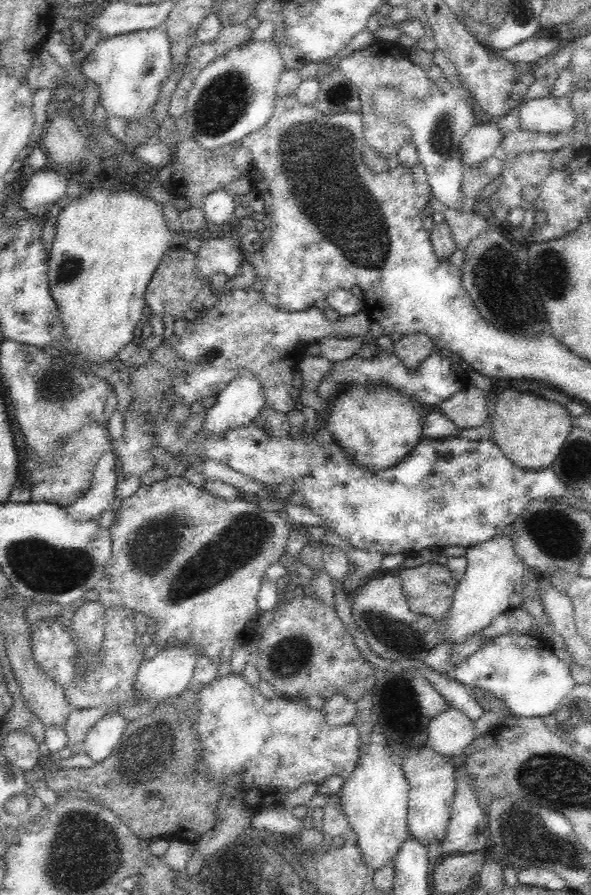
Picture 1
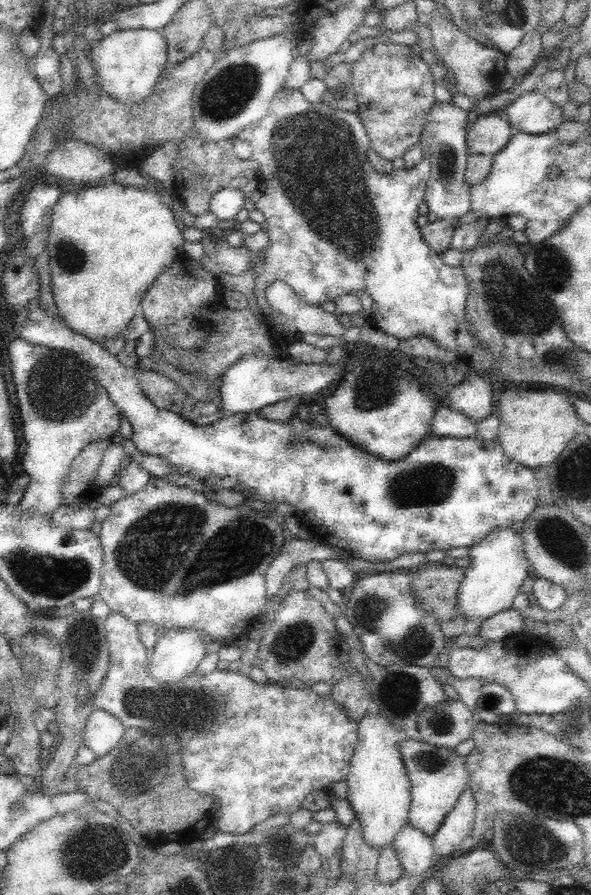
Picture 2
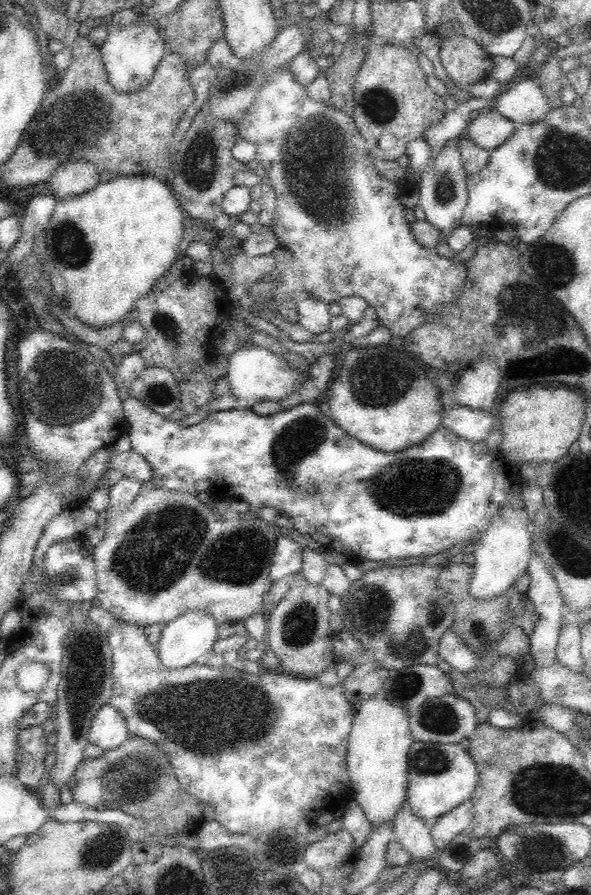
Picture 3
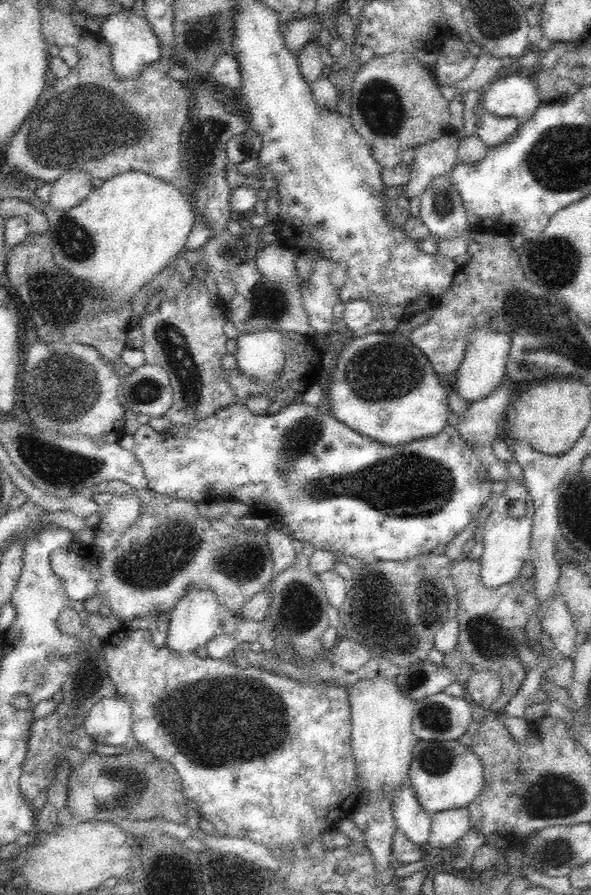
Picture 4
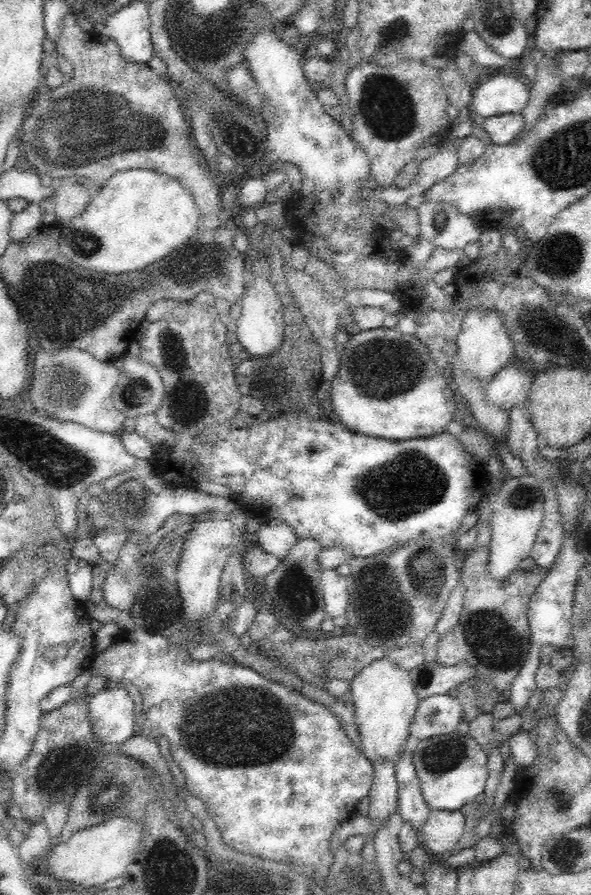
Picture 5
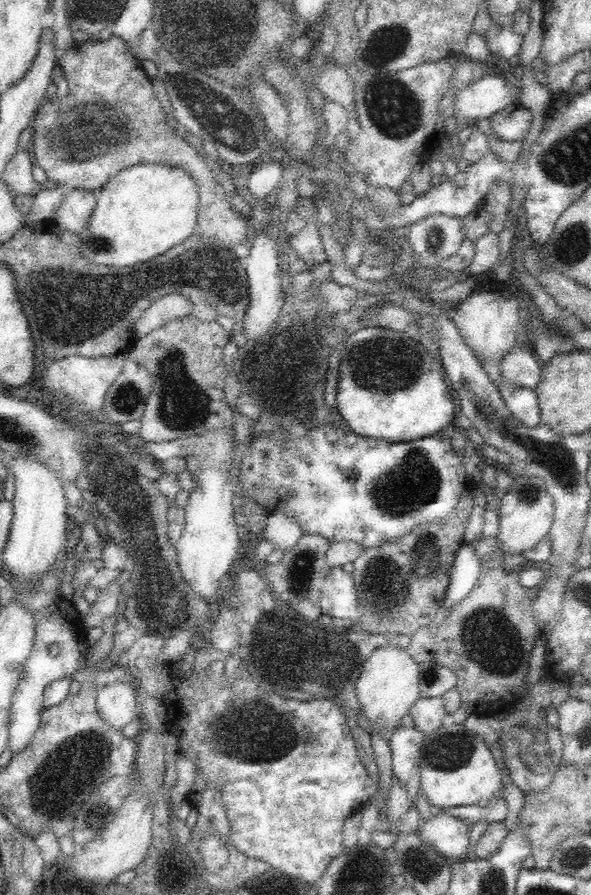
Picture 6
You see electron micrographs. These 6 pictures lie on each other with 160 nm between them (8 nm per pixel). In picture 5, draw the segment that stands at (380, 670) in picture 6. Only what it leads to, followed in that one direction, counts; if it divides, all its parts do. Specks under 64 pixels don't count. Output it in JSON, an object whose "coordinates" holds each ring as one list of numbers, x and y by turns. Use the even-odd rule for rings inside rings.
{"coordinates":[[376,660,350,681,350,693,360,736,360,752,364,753,372,764,390,761,395,766,397,760,404,756,413,715,421,702,409,672,397,668,390,660]]}

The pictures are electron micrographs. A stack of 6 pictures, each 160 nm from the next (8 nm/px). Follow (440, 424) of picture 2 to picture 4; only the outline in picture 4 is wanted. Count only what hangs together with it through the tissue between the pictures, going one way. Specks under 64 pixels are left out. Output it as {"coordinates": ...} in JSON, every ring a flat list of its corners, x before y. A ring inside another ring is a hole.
{"coordinates":[[505,382,486,398,468,403,468,408,459,415,456,415,456,429,458,429,462,440,473,448,473,451,479,456,482,465,484,465,486,471,488,471,488,475,490,475,493,481,501,480,508,482,511,479,505,462,500,461,496,455,494,455,492,443,496,440,496,437,498,437,498,418,504,414,506,406,510,404,510,400,513,400,513,398,514,394,510,394,510,390,506,388]]}

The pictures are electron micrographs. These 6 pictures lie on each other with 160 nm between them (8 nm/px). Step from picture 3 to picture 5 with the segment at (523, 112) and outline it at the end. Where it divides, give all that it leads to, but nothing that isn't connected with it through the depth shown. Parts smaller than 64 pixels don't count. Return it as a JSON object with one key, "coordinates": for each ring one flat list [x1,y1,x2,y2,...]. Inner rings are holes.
{"coordinates":[[520,74,518,76,496,75,486,82,479,82,472,89,468,113,472,115,498,116,521,112,528,104,531,84]]}

